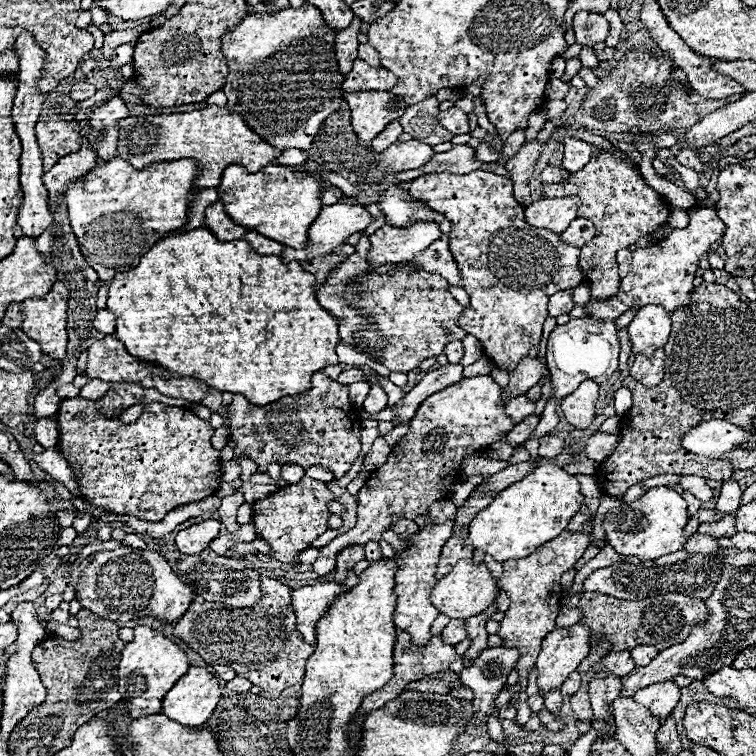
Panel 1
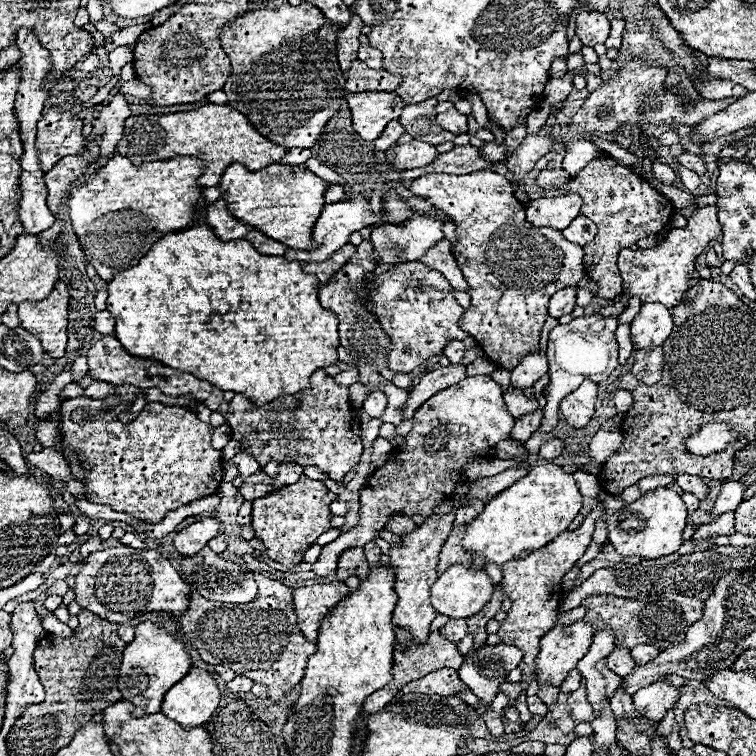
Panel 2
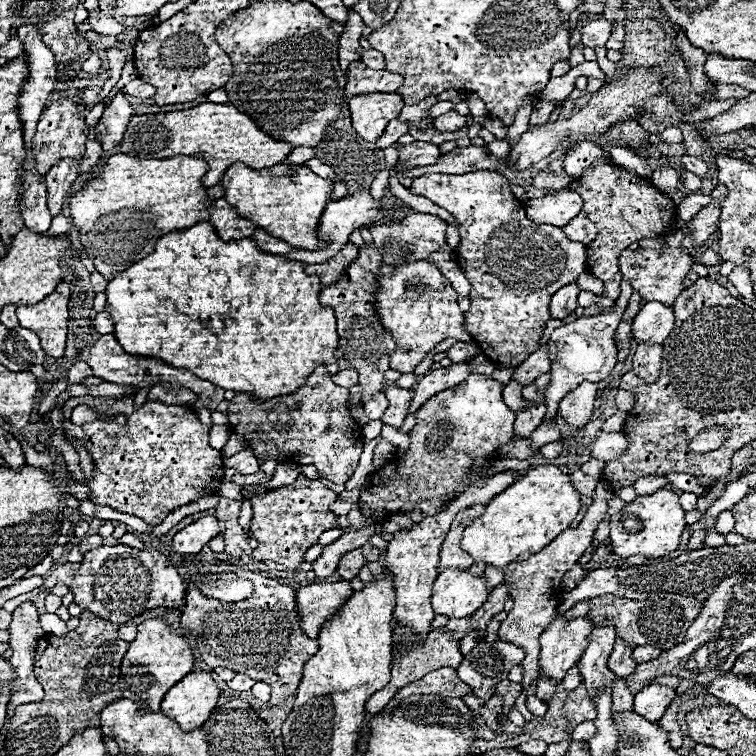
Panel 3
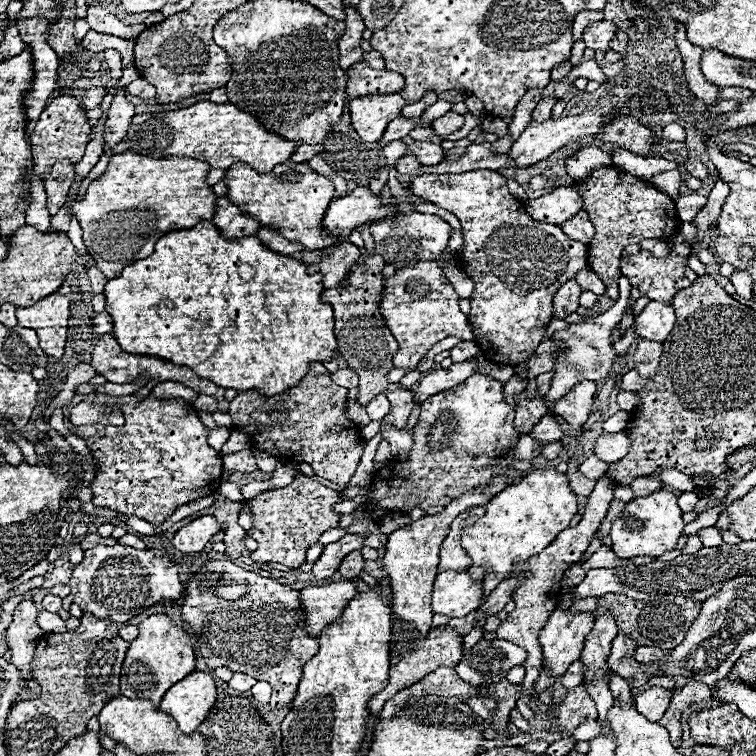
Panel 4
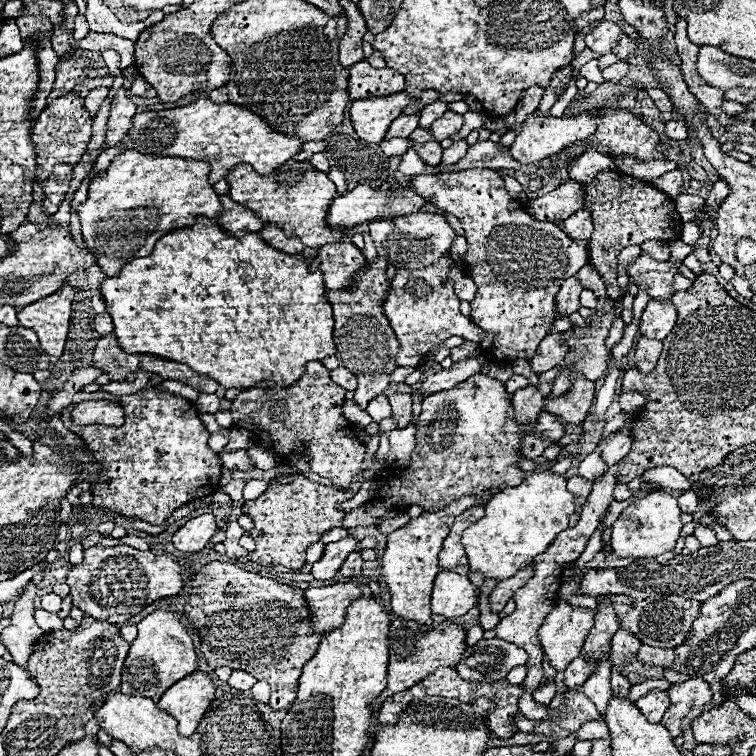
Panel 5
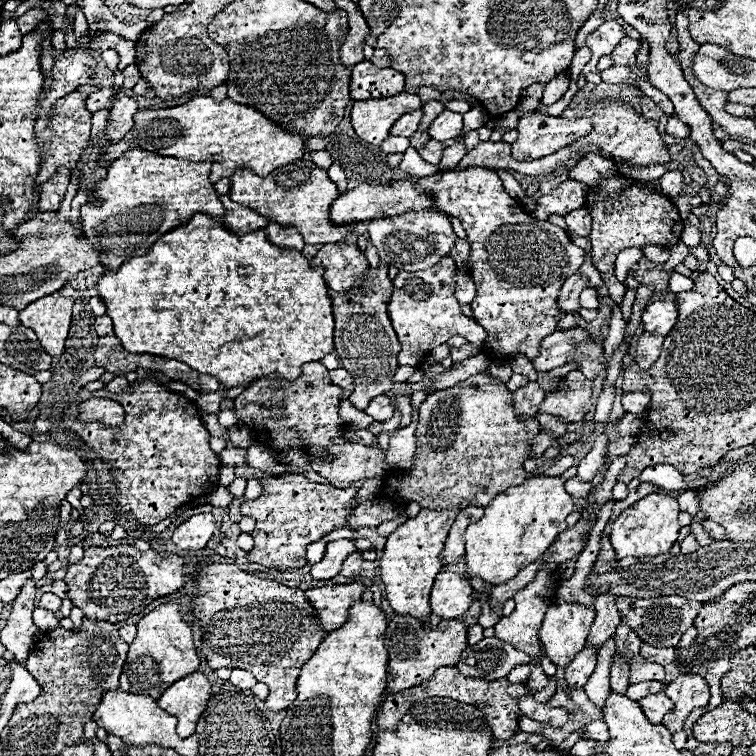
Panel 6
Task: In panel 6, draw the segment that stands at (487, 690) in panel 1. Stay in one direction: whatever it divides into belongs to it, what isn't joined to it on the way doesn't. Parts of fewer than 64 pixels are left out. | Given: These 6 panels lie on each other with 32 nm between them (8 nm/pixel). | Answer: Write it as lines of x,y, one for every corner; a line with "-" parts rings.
482,638
478,644
468,646
462,652
458,670
464,678
482,678
494,682
494,678
506,678
508,672
520,664
528,664
534,658
516,650
498,638

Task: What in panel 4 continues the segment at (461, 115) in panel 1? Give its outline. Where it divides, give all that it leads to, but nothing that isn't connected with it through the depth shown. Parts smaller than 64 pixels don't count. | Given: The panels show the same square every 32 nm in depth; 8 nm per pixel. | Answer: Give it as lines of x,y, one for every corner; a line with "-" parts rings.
452,110
432,122
432,128
434,128
434,132
436,132
438,136
452,134
452,132
456,132
456,130
462,128
462,126
464,126
464,116
456,114
456,112
452,112

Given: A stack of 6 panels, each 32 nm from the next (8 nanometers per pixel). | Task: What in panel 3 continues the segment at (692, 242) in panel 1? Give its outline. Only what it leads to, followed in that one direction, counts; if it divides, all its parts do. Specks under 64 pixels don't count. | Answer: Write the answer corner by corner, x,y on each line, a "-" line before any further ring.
716,186
712,192
712,204
704,206
686,226
690,228
690,232
684,230
672,230
666,240
664,240
664,248
662,252
656,250
622,250
620,252
620,274
624,280
630,282
632,290
638,292
642,296
642,300
646,302
662,302
666,306
674,306
676,298
680,296
682,290
686,290
684,280
688,278
690,270
692,270
692,262
696,258
696,254
702,250
702,246
718,232
718,210
722,204
722,196
726,196
726,188
724,186

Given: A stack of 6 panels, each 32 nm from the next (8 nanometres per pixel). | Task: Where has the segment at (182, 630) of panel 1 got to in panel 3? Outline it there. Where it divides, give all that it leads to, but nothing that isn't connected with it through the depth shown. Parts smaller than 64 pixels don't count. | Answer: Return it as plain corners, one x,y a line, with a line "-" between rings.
236,572
254,582
254,594
244,600
244,612
232,612
234,606
222,600
210,600
190,586
186,608
180,614
180,626
186,638
200,650
202,660
216,668
226,666
236,674
246,674
256,682
266,682
272,688
270,704
278,706
298,688
304,664
316,654
318,642
306,638
298,624
294,590
256,572

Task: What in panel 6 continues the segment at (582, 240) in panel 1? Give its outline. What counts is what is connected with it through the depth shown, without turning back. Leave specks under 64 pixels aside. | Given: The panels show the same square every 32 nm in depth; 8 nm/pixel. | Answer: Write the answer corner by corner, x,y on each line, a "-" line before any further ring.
578,208
574,210
574,214
568,214
566,218
566,230
572,234
572,236
590,236
592,232
592,216
586,208

